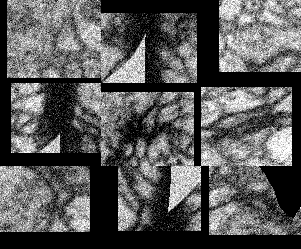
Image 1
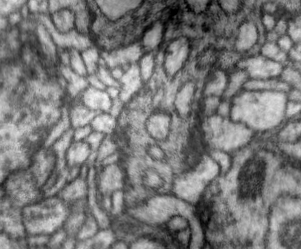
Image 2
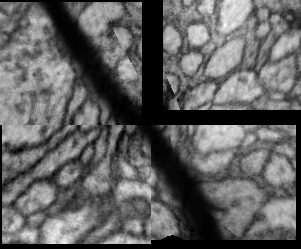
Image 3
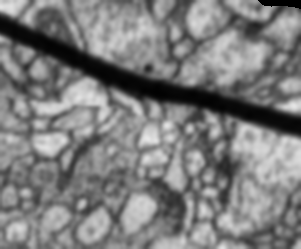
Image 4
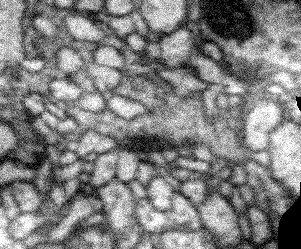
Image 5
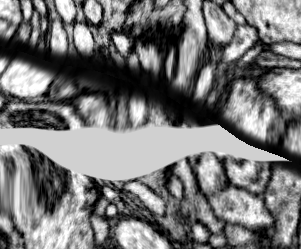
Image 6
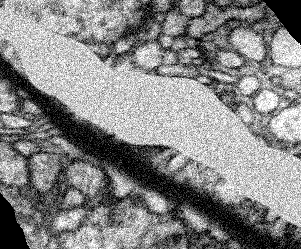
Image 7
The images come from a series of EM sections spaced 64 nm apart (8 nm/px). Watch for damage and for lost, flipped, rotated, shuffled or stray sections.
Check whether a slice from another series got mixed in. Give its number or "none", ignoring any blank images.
none

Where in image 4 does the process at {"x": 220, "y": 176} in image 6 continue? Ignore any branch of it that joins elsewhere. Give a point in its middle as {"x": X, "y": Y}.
{"x": 289, "y": 85}

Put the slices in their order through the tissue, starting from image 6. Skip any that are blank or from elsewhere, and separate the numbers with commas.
6, 5, 2, 7, 3, 1, 4

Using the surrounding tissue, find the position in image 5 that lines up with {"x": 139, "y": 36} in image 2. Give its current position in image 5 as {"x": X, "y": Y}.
{"x": 37, "y": 120}

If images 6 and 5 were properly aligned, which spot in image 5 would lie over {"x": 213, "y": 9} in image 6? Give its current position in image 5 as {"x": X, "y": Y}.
{"x": 18, "y": 191}

